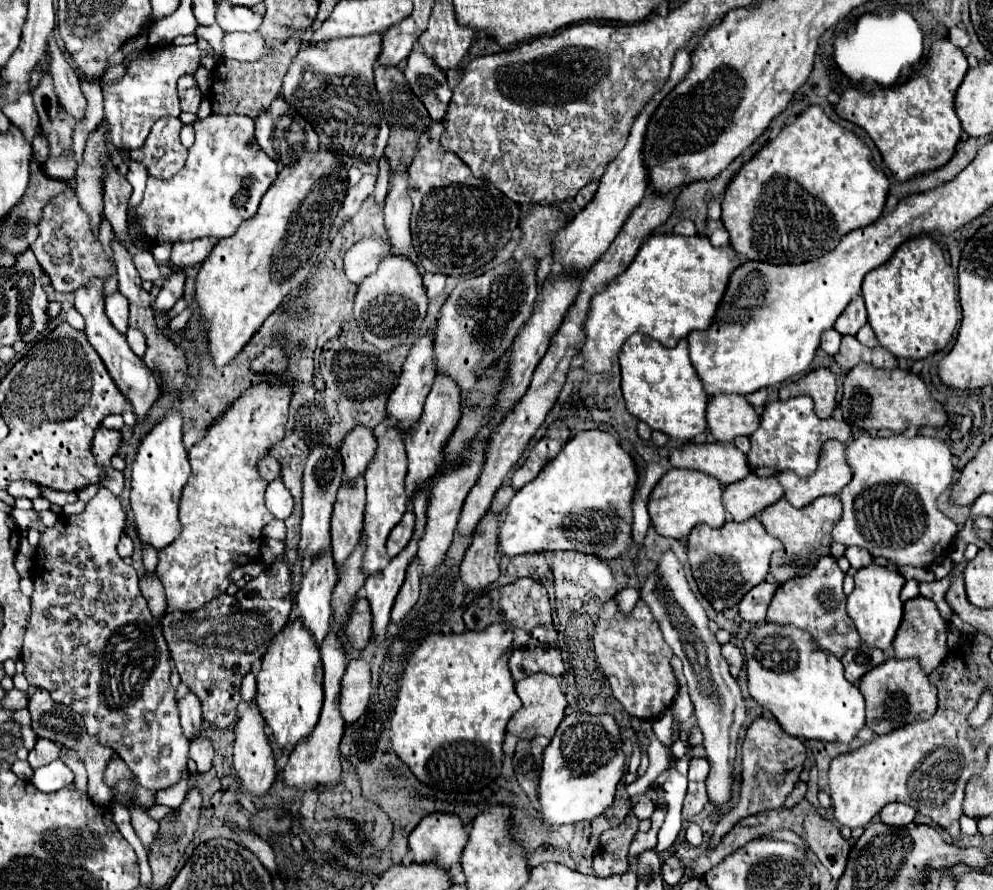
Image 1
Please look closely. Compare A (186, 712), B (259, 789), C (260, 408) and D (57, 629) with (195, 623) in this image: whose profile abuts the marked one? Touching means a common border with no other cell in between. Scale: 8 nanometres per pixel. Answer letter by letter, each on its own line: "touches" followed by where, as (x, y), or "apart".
A: touches (200, 707)
B: touches (236, 713)
C: touches (199, 607)
D: touches (164, 637)

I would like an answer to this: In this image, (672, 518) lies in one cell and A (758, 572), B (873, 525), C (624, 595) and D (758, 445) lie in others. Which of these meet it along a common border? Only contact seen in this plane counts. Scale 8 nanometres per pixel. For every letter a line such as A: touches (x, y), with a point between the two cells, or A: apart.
A: touches (708, 525)
B: apart
C: apart
D: apart

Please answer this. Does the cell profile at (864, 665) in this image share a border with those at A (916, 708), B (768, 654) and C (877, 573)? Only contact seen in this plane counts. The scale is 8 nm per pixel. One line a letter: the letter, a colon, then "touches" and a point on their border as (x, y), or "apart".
A: touches (870, 670)
B: touches (844, 674)
C: touches (872, 645)

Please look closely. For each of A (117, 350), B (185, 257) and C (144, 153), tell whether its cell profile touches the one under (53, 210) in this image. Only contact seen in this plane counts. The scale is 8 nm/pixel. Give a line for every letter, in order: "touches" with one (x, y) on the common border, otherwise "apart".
A: touches (96, 280)
B: apart
C: apart

